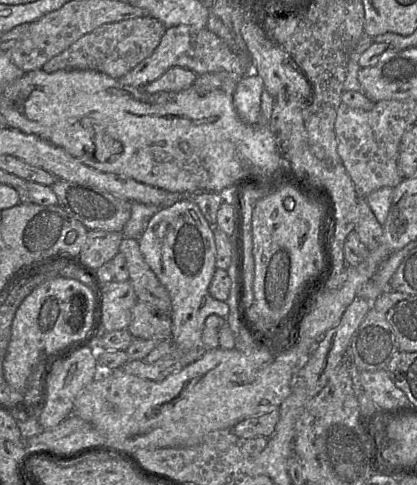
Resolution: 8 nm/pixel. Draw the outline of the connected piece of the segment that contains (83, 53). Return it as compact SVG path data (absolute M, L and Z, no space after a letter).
M151 16L106 23L51 58L42 69L47 73L59 70L95 70L119 79L151 55L159 45L165 30L164 24Z

